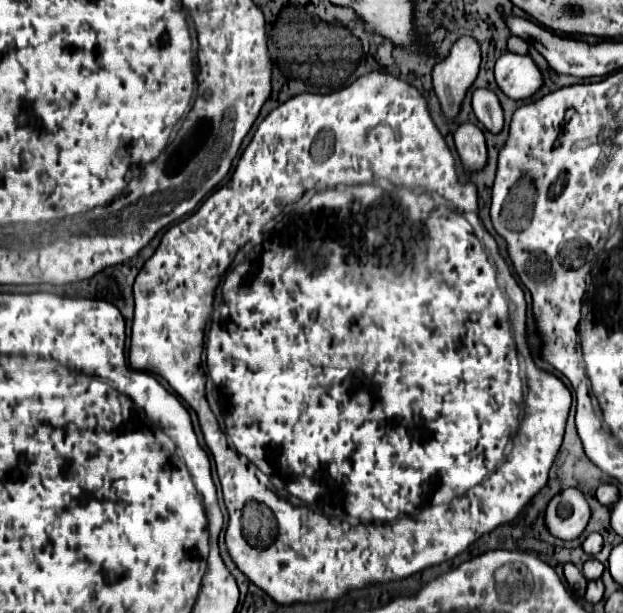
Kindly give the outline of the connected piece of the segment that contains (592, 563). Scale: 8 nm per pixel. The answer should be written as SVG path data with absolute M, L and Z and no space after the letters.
M589 558L589 560L583 564L583 574L585 574L587 580L601 578L601 574L603 574L603 564L601 564L597 558Z

